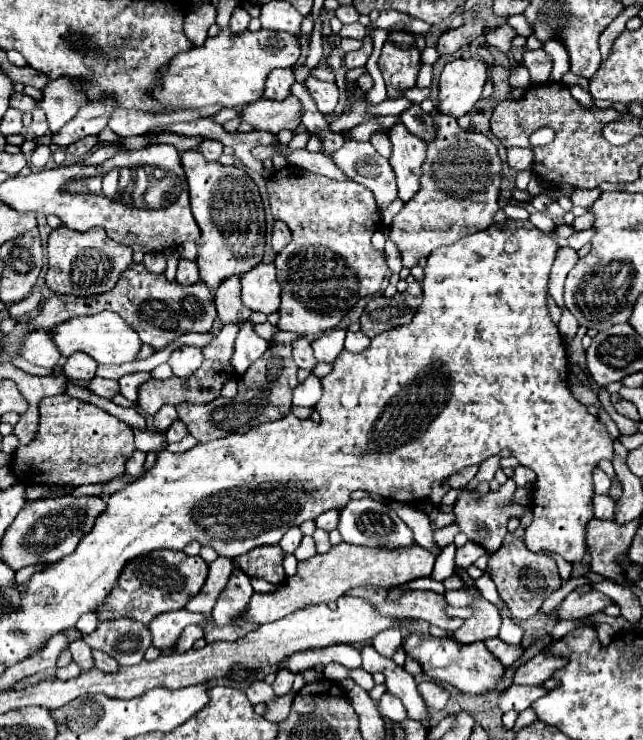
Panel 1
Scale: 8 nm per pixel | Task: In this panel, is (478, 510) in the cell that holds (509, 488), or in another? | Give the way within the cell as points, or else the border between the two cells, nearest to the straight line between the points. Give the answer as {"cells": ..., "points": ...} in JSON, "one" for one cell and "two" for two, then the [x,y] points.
{"cells":"one","points":[[492,500]]}

